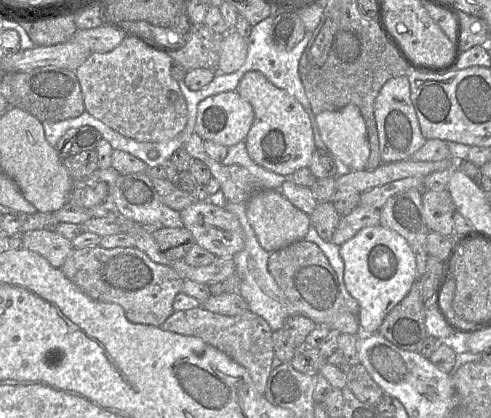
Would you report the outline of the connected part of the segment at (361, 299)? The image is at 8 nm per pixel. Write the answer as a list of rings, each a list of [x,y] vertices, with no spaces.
[[[377,225],[359,231],[340,246],[344,261],[344,285],[359,305],[363,334],[378,332],[386,315],[409,293],[417,281],[416,258],[404,237]]]

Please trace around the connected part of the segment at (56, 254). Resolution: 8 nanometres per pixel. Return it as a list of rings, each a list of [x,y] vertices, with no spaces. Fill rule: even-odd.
[[[27,231],[21,234],[21,240],[23,248],[38,253],[58,269],[74,250],[71,241],[56,231]]]

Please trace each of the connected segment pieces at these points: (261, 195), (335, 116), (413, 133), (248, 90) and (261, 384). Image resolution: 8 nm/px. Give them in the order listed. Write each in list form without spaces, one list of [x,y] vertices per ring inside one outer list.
[[[262,189],[254,193],[246,204],[246,216],[258,242],[268,252],[303,240],[311,227],[310,217],[296,208],[279,190]]]
[[[353,104],[315,115],[321,139],[351,171],[365,170],[370,148],[365,121]]]
[[[407,76],[391,78],[383,85],[375,100],[374,112],[382,163],[409,160],[425,144],[427,139],[421,133],[417,114],[410,99]]]
[[[257,70],[246,72],[236,91],[254,109],[254,122],[244,140],[251,159],[258,165],[286,177],[300,168],[309,167],[316,146],[311,120],[303,106]]]
[[[198,306],[188,310],[173,311],[160,327],[177,334],[199,337],[224,352],[246,369],[257,392],[265,393],[275,355],[272,341],[273,330],[261,316],[251,311],[236,316],[227,316]]]

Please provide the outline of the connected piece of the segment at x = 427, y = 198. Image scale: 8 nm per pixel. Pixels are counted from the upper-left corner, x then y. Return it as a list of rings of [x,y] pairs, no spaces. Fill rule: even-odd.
[[[448,189],[423,190],[422,205],[425,221],[430,231],[444,236],[454,236],[453,215],[456,209]]]

